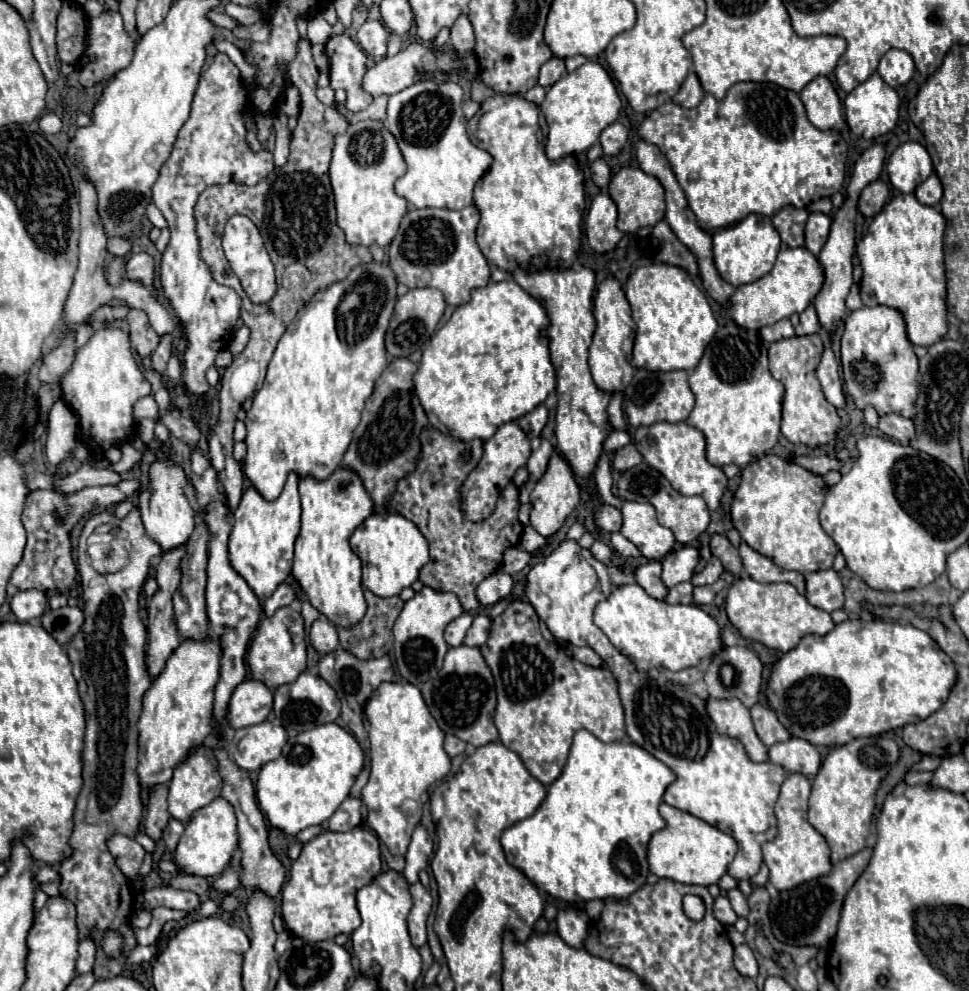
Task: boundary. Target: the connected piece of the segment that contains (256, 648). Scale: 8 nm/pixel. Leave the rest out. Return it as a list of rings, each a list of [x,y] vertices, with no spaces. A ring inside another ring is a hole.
[[[289,606],[277,610],[273,616],[261,620],[251,640],[247,654],[251,676],[267,684],[271,690],[275,690],[277,684],[289,684],[289,680],[297,680],[297,676],[305,670],[305,648],[305,626],[301,614]]]

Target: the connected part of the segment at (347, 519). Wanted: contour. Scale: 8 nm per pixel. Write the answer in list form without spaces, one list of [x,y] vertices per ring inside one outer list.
[[[337,466],[327,480],[305,476],[299,482],[301,494],[301,532],[295,540],[293,576],[309,596],[309,602],[333,624],[357,624],[365,616],[361,588],[361,560],[351,550],[349,538],[355,528],[375,512],[375,502],[367,494],[363,480],[351,468]]]

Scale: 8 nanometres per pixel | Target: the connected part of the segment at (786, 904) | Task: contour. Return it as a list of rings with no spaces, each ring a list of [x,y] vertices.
[[[865,848],[837,864],[833,864],[833,870],[825,876],[819,876],[811,882],[805,882],[793,890],[779,892],[771,904],[769,904],[769,918],[771,918],[771,930],[775,938],[789,946],[821,946],[827,948],[833,942],[833,936],[837,932],[837,924],[841,918],[841,906],[849,892],[849,888],[855,884],[855,880],[861,876],[865,866],[871,858],[871,848]]]

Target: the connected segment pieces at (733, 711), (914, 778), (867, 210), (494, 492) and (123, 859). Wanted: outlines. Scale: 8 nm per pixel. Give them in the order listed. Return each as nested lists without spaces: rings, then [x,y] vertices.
[[[707,698],[705,708],[717,732],[721,736],[737,738],[745,746],[749,760],[753,762],[767,760],[767,748],[765,744],[761,744],[759,736],[755,734],[747,706],[743,706],[737,698],[729,698],[729,700]]]
[[[910,770],[905,776],[905,782],[910,786],[925,784],[931,781],[934,772],[914,772]]]
[[[875,180],[861,190],[857,208],[863,216],[875,216],[877,212],[881,212],[887,198],[889,198],[889,186],[883,180]]]
[[[507,422],[503,424],[487,442],[485,442],[485,456],[481,458],[481,464],[467,476],[461,494],[463,494],[463,512],[471,522],[479,522],[485,520],[497,502],[497,496],[501,494],[501,488],[505,488],[505,484],[509,484],[509,480],[513,478],[513,474],[517,472],[517,468],[527,464],[527,458],[531,454],[531,444],[529,438],[525,436],[525,432],[521,432],[521,428],[515,422]]]
[[[113,834],[111,838],[107,838],[107,848],[115,858],[115,864],[119,866],[119,870],[125,874],[125,878],[133,880],[143,864],[143,856],[145,856],[143,846],[129,836]]]

